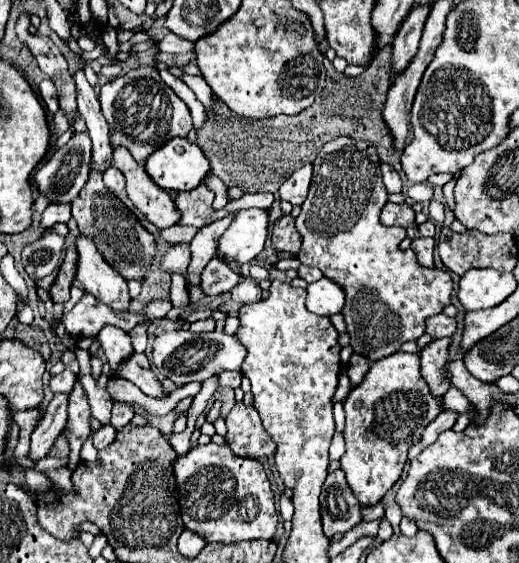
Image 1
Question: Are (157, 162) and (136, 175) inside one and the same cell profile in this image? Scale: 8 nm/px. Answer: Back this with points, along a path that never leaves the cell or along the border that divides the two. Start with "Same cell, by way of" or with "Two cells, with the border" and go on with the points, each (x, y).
Two cells, with the border (145, 164), (146, 173), (154, 180), (154, 183), (158, 187), (172, 193)

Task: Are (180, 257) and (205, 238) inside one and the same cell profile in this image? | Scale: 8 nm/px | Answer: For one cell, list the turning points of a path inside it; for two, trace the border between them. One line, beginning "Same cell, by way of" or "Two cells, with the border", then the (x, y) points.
Two cells, with the border (188, 280), (188, 267), (190, 266), (192, 260), (190, 244)

